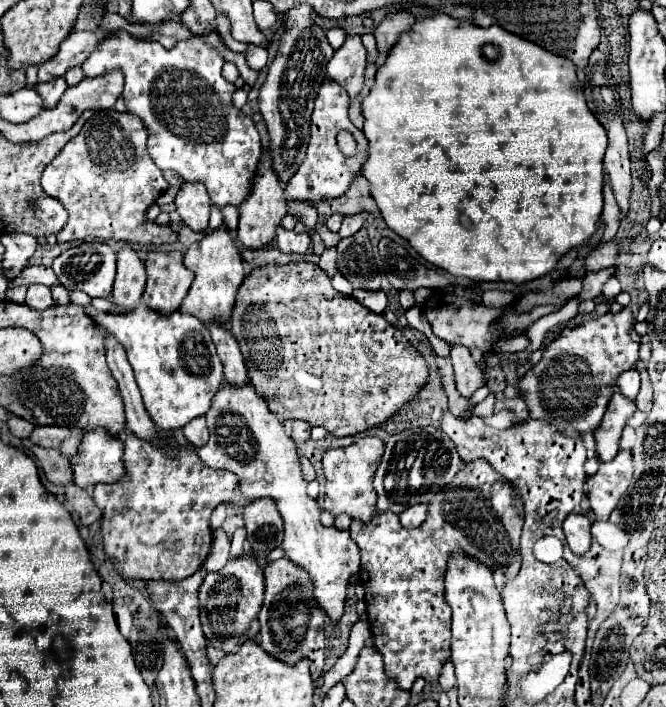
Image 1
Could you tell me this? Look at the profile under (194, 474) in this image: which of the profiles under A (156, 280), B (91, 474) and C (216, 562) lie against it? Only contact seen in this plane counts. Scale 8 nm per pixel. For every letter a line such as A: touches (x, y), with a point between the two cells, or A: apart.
A: apart
B: touches (124, 470)
C: touches (211, 546)

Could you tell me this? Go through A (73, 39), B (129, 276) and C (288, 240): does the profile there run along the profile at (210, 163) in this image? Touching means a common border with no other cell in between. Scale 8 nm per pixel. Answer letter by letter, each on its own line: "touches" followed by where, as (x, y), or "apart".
A: touches (93, 49)
B: apart
C: apart

